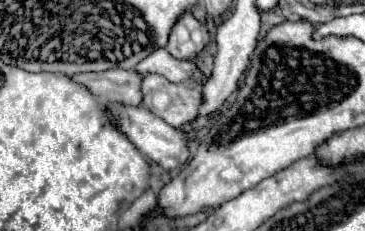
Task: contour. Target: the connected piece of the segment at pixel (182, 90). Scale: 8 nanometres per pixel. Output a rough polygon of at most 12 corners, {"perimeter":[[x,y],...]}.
{"perimeter":[[143,76],[145,106],[175,128],[193,122],[203,102],[195,78],[173,84]]}

